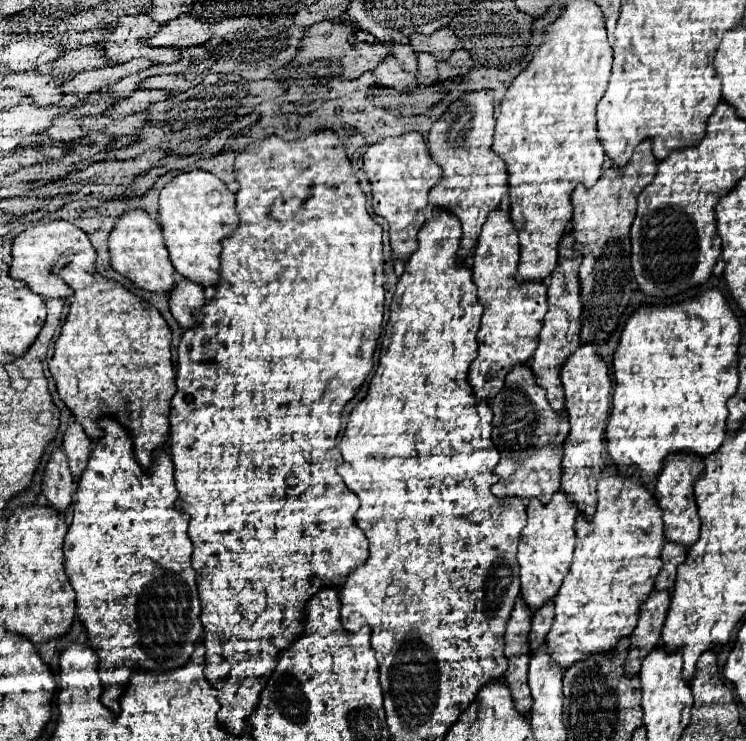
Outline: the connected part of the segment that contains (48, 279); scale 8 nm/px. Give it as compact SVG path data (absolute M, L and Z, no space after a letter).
M46 220L38 222L12 240L12 266L10 266L10 278L26 282L34 292L40 296L50 298L70 298L70 286L58 278L58 270L66 266L68 262L80 262L80 266L88 273L95 273L94 266L96 252L88 240L88 234L84 230L76 228L68 220Z

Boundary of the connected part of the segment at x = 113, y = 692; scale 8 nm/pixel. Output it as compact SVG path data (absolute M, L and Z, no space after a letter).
M106 686L102 692L102 702L112 710L112 712L120 712L120 694L124 692L122 686Z

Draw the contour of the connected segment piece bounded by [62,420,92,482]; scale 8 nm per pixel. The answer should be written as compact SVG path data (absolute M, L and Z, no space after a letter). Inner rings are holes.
M74 420L66 428L62 444L64 444L64 450L68 454L72 476L78 482L78 478L80 478L80 474L82 474L86 462L88 462L88 456L90 456L90 450L92 450L92 440L86 436L80 422Z

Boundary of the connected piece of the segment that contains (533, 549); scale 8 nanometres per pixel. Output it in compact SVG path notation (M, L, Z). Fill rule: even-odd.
M558 490L548 504L542 504L538 498L528 502L528 524L522 530L518 544L518 564L520 564L520 582L522 598L534 610L542 606L548 598L554 598L564 576L568 574L572 552L574 552L574 522L578 520L578 508L570 496Z

